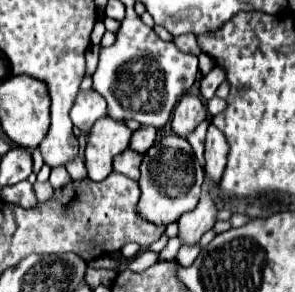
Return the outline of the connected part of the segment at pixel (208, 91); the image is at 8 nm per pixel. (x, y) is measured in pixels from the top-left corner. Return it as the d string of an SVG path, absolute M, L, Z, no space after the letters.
M215 65L213 71L201 79L201 95L205 99L215 97L215 91L217 91L217 87L219 87L221 81L225 81L225 71L219 65Z

